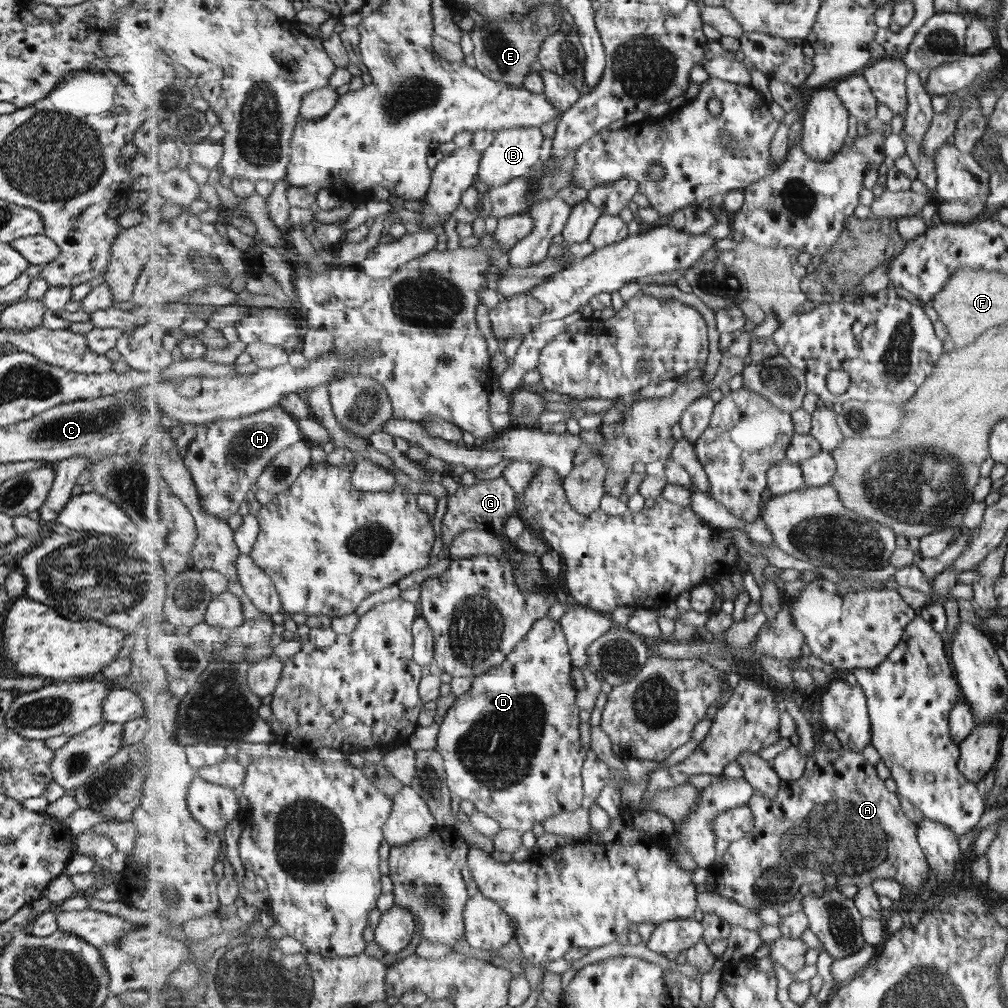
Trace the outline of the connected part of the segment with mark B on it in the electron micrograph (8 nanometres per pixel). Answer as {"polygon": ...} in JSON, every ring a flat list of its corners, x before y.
{"polygon":[[539,127,531,128,507,128,496,131,496,140,487,150,482,152,478,178,487,186,498,187,515,178,526,176,533,166,541,160,541,144,543,144,543,132]]}

